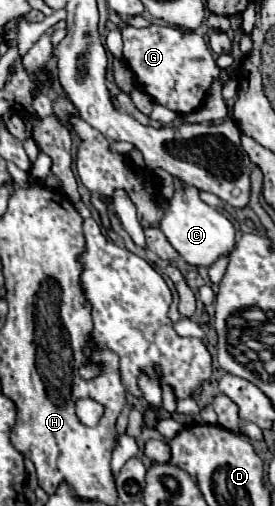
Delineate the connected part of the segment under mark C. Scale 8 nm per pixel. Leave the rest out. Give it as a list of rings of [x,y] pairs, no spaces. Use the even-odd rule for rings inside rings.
[[[181,187],[175,191],[163,213],[159,229],[189,265],[211,267],[211,263],[219,255],[231,253],[231,249],[235,249],[235,227],[221,211],[211,209],[207,203],[203,203],[199,199],[199,189],[195,187]]]

